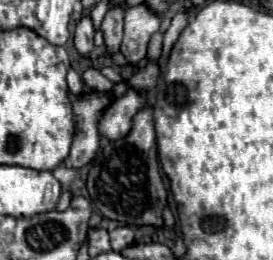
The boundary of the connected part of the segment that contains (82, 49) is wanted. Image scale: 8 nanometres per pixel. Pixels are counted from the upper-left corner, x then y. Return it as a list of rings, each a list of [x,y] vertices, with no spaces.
[[[82,18],[78,22],[78,28],[74,32],[74,48],[78,50],[80,56],[90,56],[92,48],[94,48],[94,28],[92,28],[92,22],[90,18]]]

